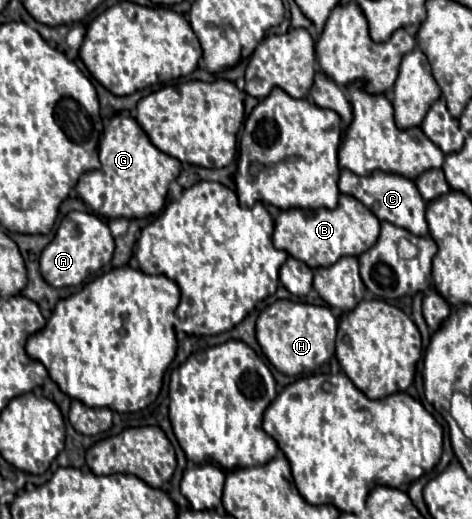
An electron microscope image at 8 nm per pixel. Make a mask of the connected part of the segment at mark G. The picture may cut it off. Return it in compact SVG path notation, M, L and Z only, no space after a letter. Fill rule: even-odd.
M117 114L107 124L99 144L101 168L85 172L75 190L81 200L105 218L145 218L165 206L169 184L179 176L181 164L151 144L133 116Z

